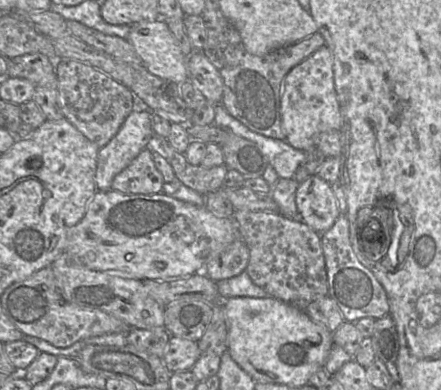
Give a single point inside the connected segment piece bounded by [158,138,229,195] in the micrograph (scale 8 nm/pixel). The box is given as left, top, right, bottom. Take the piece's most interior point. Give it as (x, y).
(203, 180)

